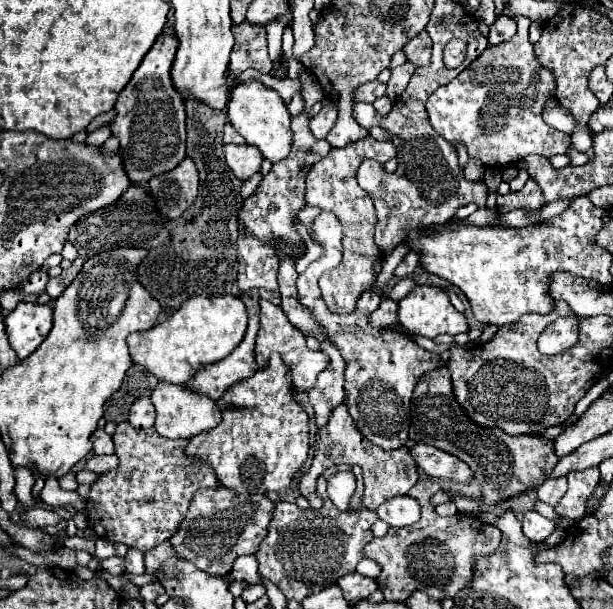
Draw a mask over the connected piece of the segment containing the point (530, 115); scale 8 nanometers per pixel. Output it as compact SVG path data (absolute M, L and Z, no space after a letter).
M517 16L515 22L517 34L511 40L483 50L451 84L439 86L427 100L429 120L437 134L451 144L463 144L469 156L481 160L485 166L507 166L529 154L549 158L565 154L571 146L569 134L547 126L541 118L547 102L557 100L555 76L535 62L529 40L531 20Z

